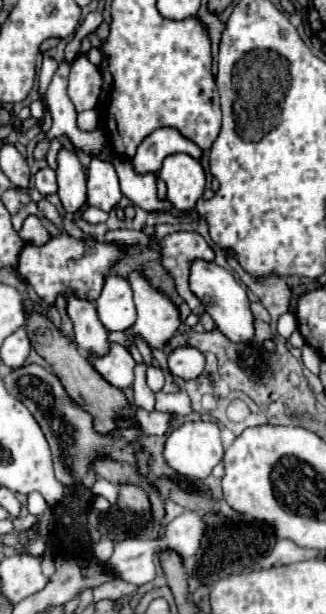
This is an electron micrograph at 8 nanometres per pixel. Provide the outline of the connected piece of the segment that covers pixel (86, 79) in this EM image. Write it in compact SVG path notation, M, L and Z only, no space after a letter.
M80 54L72 64L68 78L68 96L78 112L96 108L100 86L102 86L100 70L94 64L90 64L86 54Z

